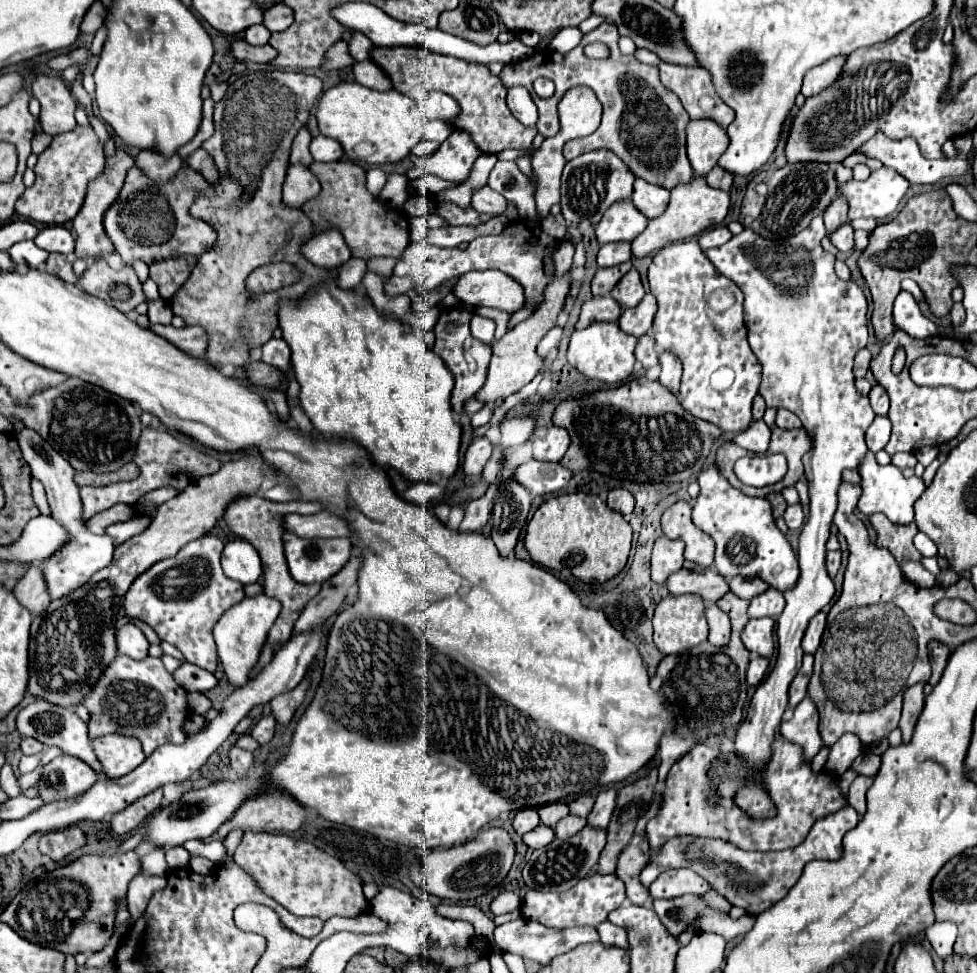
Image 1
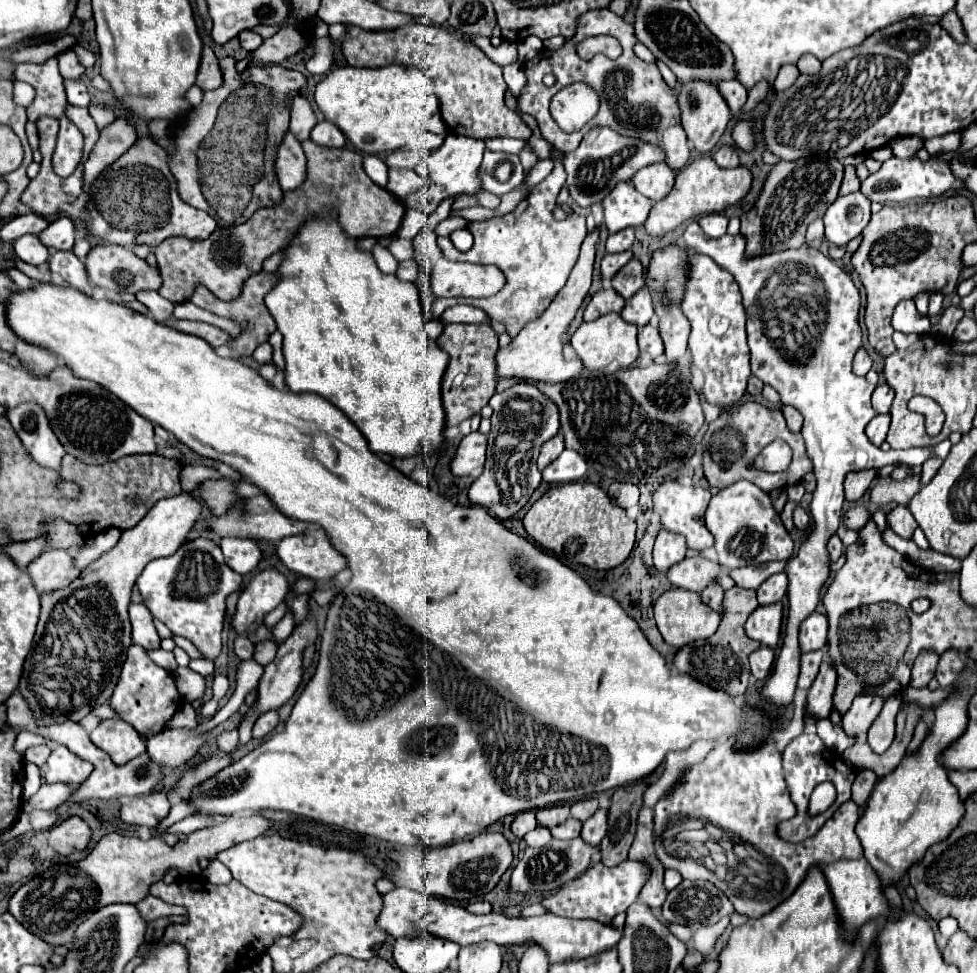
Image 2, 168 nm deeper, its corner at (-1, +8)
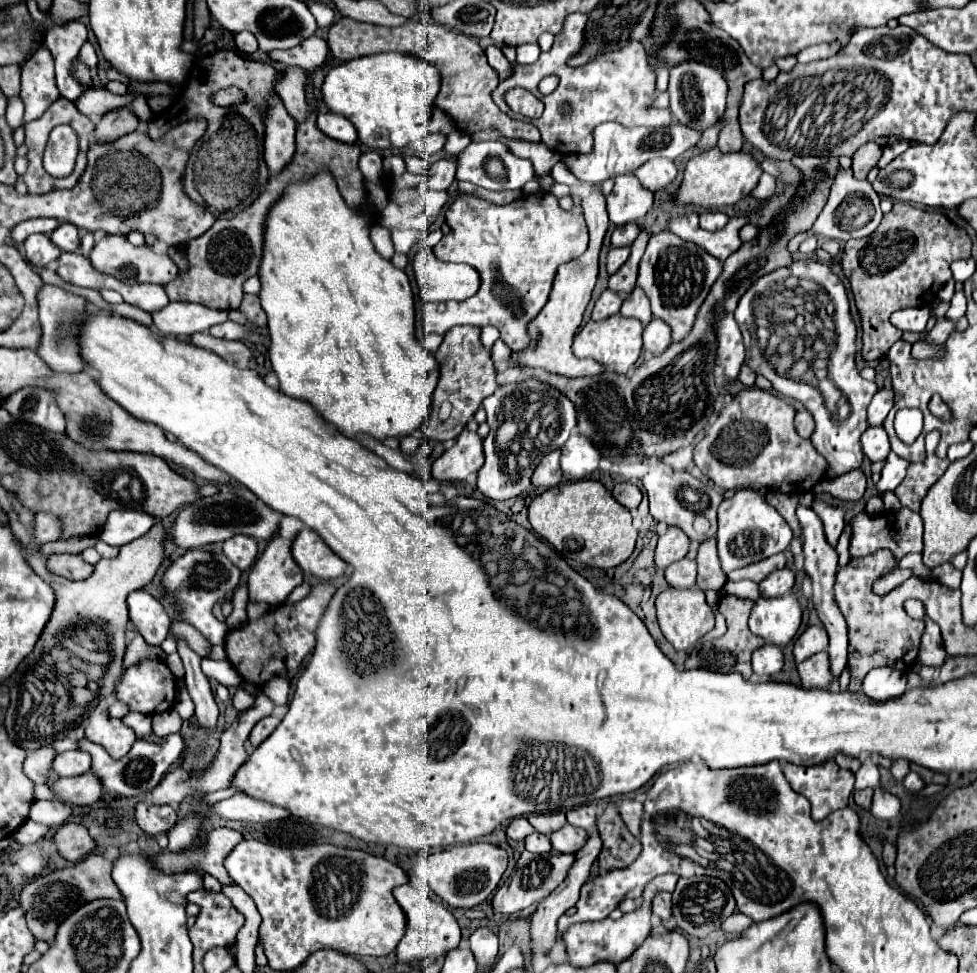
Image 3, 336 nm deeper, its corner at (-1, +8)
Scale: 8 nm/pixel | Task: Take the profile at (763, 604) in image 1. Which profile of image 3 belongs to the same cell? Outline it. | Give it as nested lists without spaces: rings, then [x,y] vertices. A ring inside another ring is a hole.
[[[790,569],[772,571],[770,577],[760,581],[760,597],[782,597],[792,591],[794,573]]]

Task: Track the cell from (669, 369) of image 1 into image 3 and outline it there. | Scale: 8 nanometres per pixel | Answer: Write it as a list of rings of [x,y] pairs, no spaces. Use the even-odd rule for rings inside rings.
[[[660,231],[650,237],[646,253],[640,261],[638,287],[642,287],[648,295],[652,313],[672,327],[672,339],[680,341],[690,333],[696,313],[720,273],[722,261],[712,257],[706,249],[696,243],[682,241],[670,231]]]

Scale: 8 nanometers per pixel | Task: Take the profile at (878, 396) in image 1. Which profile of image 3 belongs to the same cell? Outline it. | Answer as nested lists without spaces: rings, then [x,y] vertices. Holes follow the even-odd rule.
[[[878,389],[868,405],[868,425],[872,425],[872,427],[882,425],[888,411],[892,409],[892,403],[894,403],[892,389]]]

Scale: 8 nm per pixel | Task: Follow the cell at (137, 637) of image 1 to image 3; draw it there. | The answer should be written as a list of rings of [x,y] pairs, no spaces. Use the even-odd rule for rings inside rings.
[[[142,589],[132,591],[128,595],[128,609],[132,623],[146,639],[146,643],[160,645],[166,639],[166,635],[170,633],[170,617],[158,599]]]

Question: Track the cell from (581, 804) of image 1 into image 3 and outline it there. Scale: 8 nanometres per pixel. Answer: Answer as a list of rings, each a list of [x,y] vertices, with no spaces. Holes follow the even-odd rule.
[[[582,805],[582,807],[574,807],[570,811],[566,811],[568,823],[574,827],[582,827],[586,831],[594,829],[596,825],[596,807],[594,805]]]

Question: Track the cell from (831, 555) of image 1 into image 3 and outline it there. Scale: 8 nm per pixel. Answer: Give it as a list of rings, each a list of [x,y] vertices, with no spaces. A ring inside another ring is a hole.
[[[814,501],[812,503],[812,509],[814,513],[818,513],[818,517],[822,519],[824,523],[824,533],[826,533],[826,539],[832,547],[836,547],[838,543],[838,537],[844,529],[844,517],[846,517],[846,511],[840,509],[840,507],[832,507],[824,501]]]

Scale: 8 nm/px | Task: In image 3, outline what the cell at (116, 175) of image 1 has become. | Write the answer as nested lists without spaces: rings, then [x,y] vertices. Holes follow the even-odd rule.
[[[120,107],[120,109],[108,111],[96,125],[94,139],[96,141],[114,141],[130,131],[136,131],[138,123],[140,123],[140,119],[132,113],[130,107]]]

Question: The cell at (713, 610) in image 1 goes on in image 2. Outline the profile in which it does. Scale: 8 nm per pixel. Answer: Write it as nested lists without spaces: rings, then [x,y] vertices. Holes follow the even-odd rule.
[[[710,585],[710,587],[706,587],[706,589],[700,593],[702,601],[704,601],[706,605],[710,605],[714,611],[718,611],[720,615],[724,613],[724,609],[722,609],[722,607],[724,607],[722,595],[724,595],[724,589],[718,587],[718,585]]]

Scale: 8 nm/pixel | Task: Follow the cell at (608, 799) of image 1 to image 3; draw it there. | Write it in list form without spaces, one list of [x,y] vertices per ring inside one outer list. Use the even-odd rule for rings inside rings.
[[[592,833],[590,839],[588,839],[588,843],[574,855],[576,861],[570,867],[566,879],[538,905],[536,913],[532,915],[532,943],[534,943],[534,951],[540,951],[544,955],[550,953],[550,949],[554,945],[554,939],[556,939],[556,921],[558,921],[560,915],[564,915],[566,909],[570,909],[570,907],[576,905],[576,901],[580,897],[580,887],[586,883],[586,879],[590,875],[590,867],[592,867],[594,859],[598,857],[598,853],[600,853],[600,835],[598,833]]]

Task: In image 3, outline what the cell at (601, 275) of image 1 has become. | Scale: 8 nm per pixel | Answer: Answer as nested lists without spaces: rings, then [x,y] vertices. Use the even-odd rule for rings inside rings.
[[[630,247],[610,249],[610,251],[608,251],[608,261],[606,261],[606,265],[608,265],[608,273],[614,275],[614,273],[620,269],[620,265],[626,263],[628,257],[630,257]]]

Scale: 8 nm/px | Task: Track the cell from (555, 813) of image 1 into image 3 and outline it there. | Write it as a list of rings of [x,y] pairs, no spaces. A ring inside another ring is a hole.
[[[558,811],[558,813],[540,813],[540,815],[530,815],[528,821],[530,821],[530,825],[536,831],[540,831],[544,835],[550,835],[556,829],[560,829],[562,825],[566,825],[566,815],[564,815],[564,811]]]

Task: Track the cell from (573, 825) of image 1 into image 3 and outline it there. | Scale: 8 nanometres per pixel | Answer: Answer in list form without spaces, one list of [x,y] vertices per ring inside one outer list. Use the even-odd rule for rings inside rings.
[[[566,823],[562,829],[550,835],[550,841],[552,841],[552,847],[560,853],[576,853],[588,841],[588,833],[580,827],[572,827],[570,823]]]

